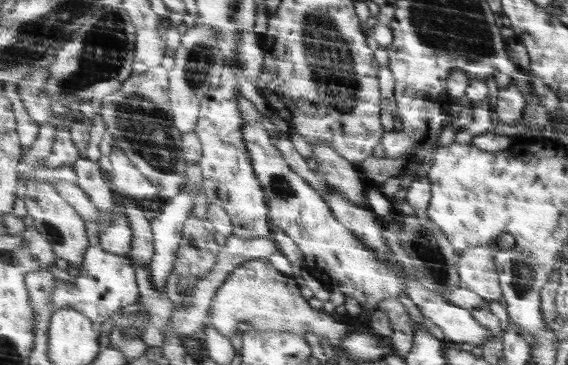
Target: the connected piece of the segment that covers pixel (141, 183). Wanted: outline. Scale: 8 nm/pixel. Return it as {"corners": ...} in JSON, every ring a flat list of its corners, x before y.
{"corners":[[112,141,112,144,114,149,110,158,113,171,110,175,115,188,137,201,162,195,163,185,154,184,150,178,138,170,130,157,114,141]]}

